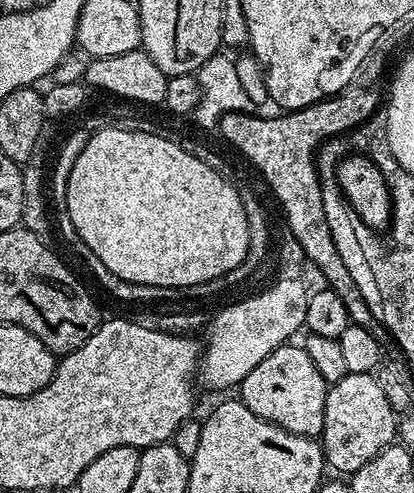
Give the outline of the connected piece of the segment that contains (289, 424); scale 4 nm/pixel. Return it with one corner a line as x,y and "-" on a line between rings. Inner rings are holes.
285,344
270,352
250,376
242,379
238,398
262,420
303,438
319,439
324,432
324,409
329,382
322,380
318,368
306,356
303,345

